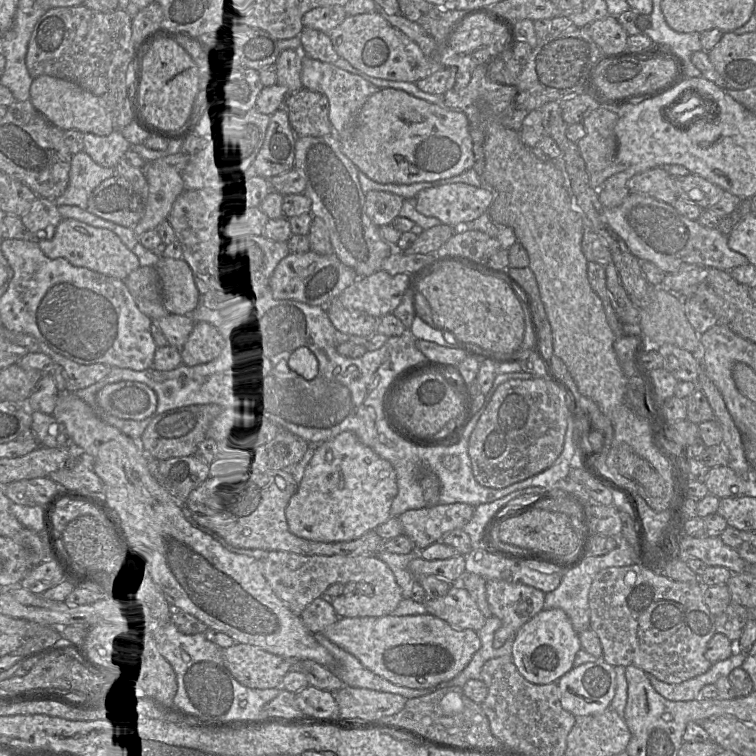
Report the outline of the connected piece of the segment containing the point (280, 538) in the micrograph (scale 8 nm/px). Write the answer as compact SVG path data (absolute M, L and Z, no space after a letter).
M283 467L237 468L228 473L212 473L190 492L188 507L199 524L209 528L235 548L322 556L376 556L385 550L386 540L374 530L347 542L317 542L292 534L286 521L285 508L296 489L297 483L292 473Z

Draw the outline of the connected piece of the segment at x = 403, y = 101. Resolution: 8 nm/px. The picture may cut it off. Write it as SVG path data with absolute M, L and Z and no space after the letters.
M380 88L371 95L339 141L342 153L355 167L380 184L446 179L471 169L475 162L469 121L463 112L394 88Z

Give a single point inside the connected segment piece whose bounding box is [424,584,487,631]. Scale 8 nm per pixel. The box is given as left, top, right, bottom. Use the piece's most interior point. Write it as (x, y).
(457, 607)

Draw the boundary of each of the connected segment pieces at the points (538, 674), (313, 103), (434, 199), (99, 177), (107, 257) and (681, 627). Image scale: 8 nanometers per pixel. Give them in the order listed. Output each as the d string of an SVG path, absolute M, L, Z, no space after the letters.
M560 608L543 609L516 632L512 659L527 681L545 685L557 682L574 667L576 653L581 648L579 634L574 630L565 611Z
M300 89L285 98L282 107L297 137L331 134L327 99L318 92Z
M452 183L427 188L415 196L416 210L455 227L477 219L487 211L494 193L466 183Z
M85 151L72 156L69 182L64 193L54 200L62 205L78 206L87 209L88 199L93 190L104 180L116 175L115 168L97 164Z
M62 219L56 226L53 237L39 240L38 246L50 259L65 258L74 266L85 267L120 280L140 267L139 258L116 233L76 219Z
M638 562L630 566L608 567L600 570L596 574L589 590L588 602L590 609L590 628L597 634L603 650L602 659L608 664L614 667L626 667L629 665L633 665L642 669L646 673L652 674L660 681L670 684L679 684L693 677L704 674L712 666L712 663L705 657L705 652L708 642L716 633L716 616L709 611L708 607L704 602L704 586L702 586L701 583L690 584L686 582L678 582L666 577L660 572L660 570L650 565L639 564Z

